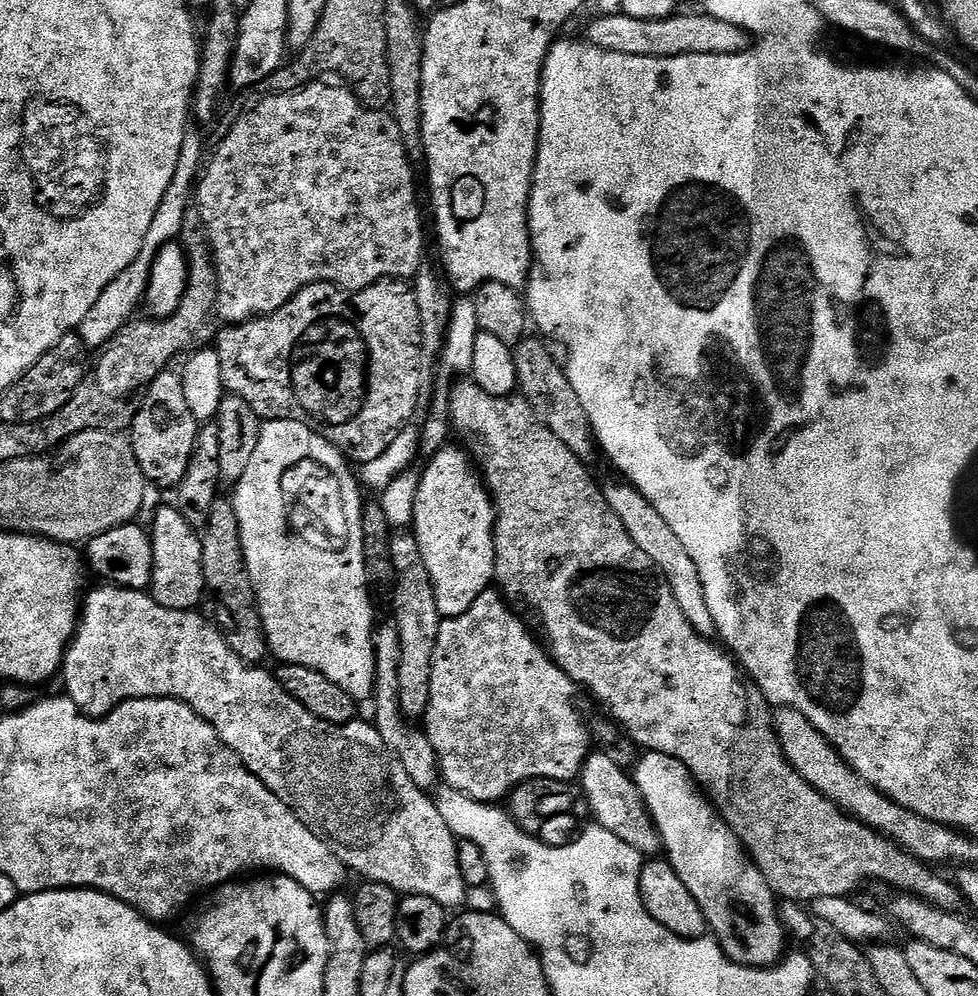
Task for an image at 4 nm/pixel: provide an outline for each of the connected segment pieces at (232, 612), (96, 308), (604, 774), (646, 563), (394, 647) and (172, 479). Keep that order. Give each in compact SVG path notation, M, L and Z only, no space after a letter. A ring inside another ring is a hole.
M217 498L214 502L214 506L210 510L210 518L202 529L200 541L202 542L202 570L204 571L203 615L207 617L212 627L219 630L226 646L230 646L230 650L234 650L234 654L238 654L238 658L242 658L242 662L253 666L263 665L264 659L269 659L270 656L268 635L264 632L264 623L256 605L256 591L250 582L250 574L242 550L242 538L238 530L238 514L232 507L231 499Z
M189 126L186 130L186 138L182 142L182 154L178 158L178 170L174 170L174 182L170 182L170 190L166 190L166 198L162 198L162 206L158 206L158 214L154 214L154 222L150 222L150 230L146 230L146 238L142 242L142 250L138 250L138 258L102 290L102 298L94 302L90 314L82 318L78 334L82 338L84 347L89 350L100 350L110 343L118 333L128 327L136 307L144 304L144 295L150 282L150 270L154 266L154 258L162 250L162 246L173 243L179 237L182 230L182 222L186 210L190 206L190 197L194 192L194 185L202 172L202 160L200 155L204 152L204 144L200 141L201 129Z
M596 750L589 755L580 769L578 784L584 787L584 796L588 799L588 808L599 827L610 830L614 838L622 838L626 846L634 846L641 857L656 858L661 855L662 845L656 825L652 823L652 816L648 807L644 805L642 794L636 789L636 781L628 776L611 760L609 753Z
M464 378L452 389L452 399L449 402L450 424L464 436L473 436L478 443L484 444L484 468L482 467L482 479L491 495L492 503L496 506L496 533L494 534L494 550L496 551L495 583L499 591L509 601L525 600L532 607L540 628L544 631L543 639L552 657L552 660L565 674L578 686L582 686L601 704L607 715L615 723L619 724L623 735L641 744L641 749L650 752L670 754L670 758L678 758L686 770L690 770L692 779L700 785L709 800L712 801L720 817L732 827L734 834L744 845L744 851L752 857L752 861L758 866L762 878L770 886L770 890L776 893L781 901L794 900L797 902L811 902L818 898L834 898L835 896L848 896L855 888L863 886L867 880L877 880L880 884L889 884L892 890L900 894L911 894L919 900L924 900L933 908L940 908L943 912L959 913L961 911L962 897L960 889L952 884L944 876L939 876L937 869L931 864L914 858L904 848L899 848L894 841L886 838L881 832L875 832L870 826L866 826L861 820L855 820L847 812L842 811L830 798L826 798L802 774L790 766L786 754L776 737L774 727L774 712L768 700L760 692L757 684L742 671L741 665L731 655L728 655L719 643L713 642L709 637L699 636L698 633L686 622L686 616L682 610L678 610L678 602L674 602L674 594L670 594L670 586L664 577L656 571L654 562L646 558L643 550L634 546L634 538L622 526L622 518L614 514L614 510L606 502L604 489L594 477L588 473L588 468L581 457L576 456L572 450L567 449L562 441L549 430L544 423L534 414L534 410L526 403L523 396L513 394L511 396L491 396L486 394L471 378Z
M387 622L375 629L374 643L376 646L376 717L374 723L378 734L382 734L382 742L402 762L402 770L410 774L410 782L414 786L425 790L432 790L438 784L438 765L436 751L427 735L420 732L406 719L400 708L400 691L398 690L398 658L400 657L400 643L398 642L398 626L394 622ZM437 780L437 781L436 781Z
M167 370L158 374L158 378L150 382L130 429L134 458L138 458L138 466L145 481L159 485L164 490L175 489L186 474L186 466L190 466L190 458L194 454L201 427L201 421L190 414L190 405L187 404L186 394L182 390L180 374Z

